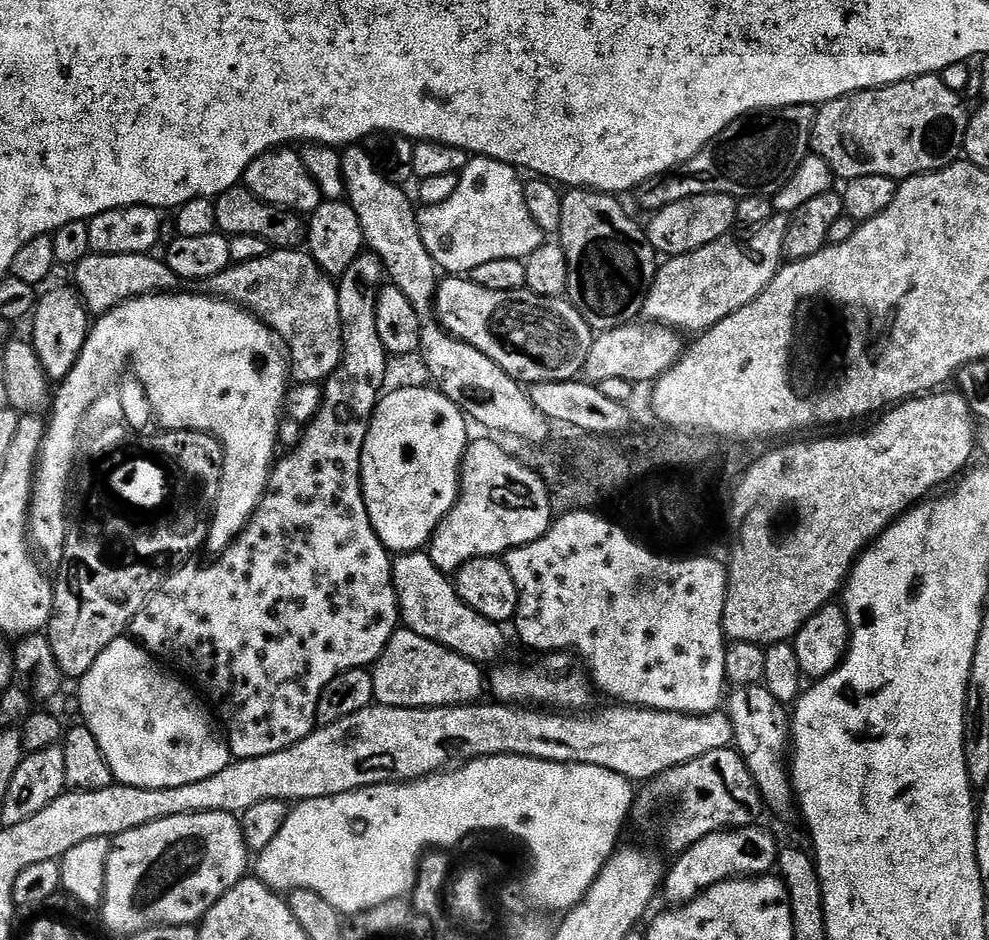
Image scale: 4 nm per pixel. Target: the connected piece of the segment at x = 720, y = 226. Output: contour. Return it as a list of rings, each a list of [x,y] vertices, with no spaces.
[[[707,190],[701,191],[699,194],[701,196],[688,196],[685,200],[673,199],[671,204],[659,209],[653,215],[656,217],[646,224],[648,240],[657,253],[664,254],[667,248],[672,254],[693,252],[710,242],[722,239],[737,227],[737,197],[726,192]]]

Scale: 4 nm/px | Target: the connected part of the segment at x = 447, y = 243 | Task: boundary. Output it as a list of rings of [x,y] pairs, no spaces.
[[[489,156],[479,157],[480,172],[468,170],[460,176],[458,186],[446,202],[430,204],[419,213],[422,242],[426,242],[426,250],[436,259],[436,265],[448,274],[471,274],[478,266],[486,262],[494,262],[497,258],[514,258],[524,260],[540,244],[545,243],[545,233],[541,231],[527,208],[524,196],[525,185],[520,180],[521,173],[506,161],[495,160]]]

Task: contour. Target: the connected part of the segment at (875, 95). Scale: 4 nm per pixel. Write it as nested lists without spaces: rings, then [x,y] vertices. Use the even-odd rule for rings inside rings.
[[[936,74],[915,76],[913,80],[887,84],[884,88],[867,88],[864,92],[840,96],[815,109],[816,117],[810,123],[810,148],[844,182],[867,176],[888,176],[899,182],[911,176],[940,172],[964,156],[964,139],[970,119],[970,108],[964,105],[964,99]],[[900,88],[908,88],[908,96],[900,96]]]

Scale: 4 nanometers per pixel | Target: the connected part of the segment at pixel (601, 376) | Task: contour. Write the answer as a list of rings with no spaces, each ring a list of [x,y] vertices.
[[[635,320],[626,324],[613,325],[592,341],[591,353],[587,355],[586,366],[580,378],[583,383],[600,385],[604,380],[620,378],[633,384],[640,384],[649,375],[659,375],[661,368],[671,367],[681,357],[684,350],[680,335],[667,325],[645,320]]]

